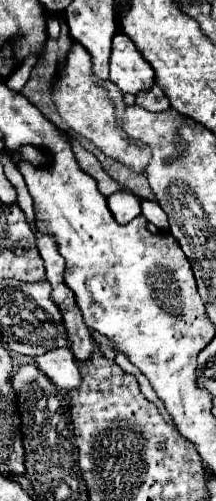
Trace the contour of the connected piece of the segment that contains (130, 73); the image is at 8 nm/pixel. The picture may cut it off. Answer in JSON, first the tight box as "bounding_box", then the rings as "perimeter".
{"bounding_box":[109,33,153,95],"perimeter":[[[117,33],[113,39],[109,81],[113,81],[123,93],[137,95],[139,91],[149,91],[153,87],[153,77],[153,69],[143,61],[131,39],[125,33]]]}

